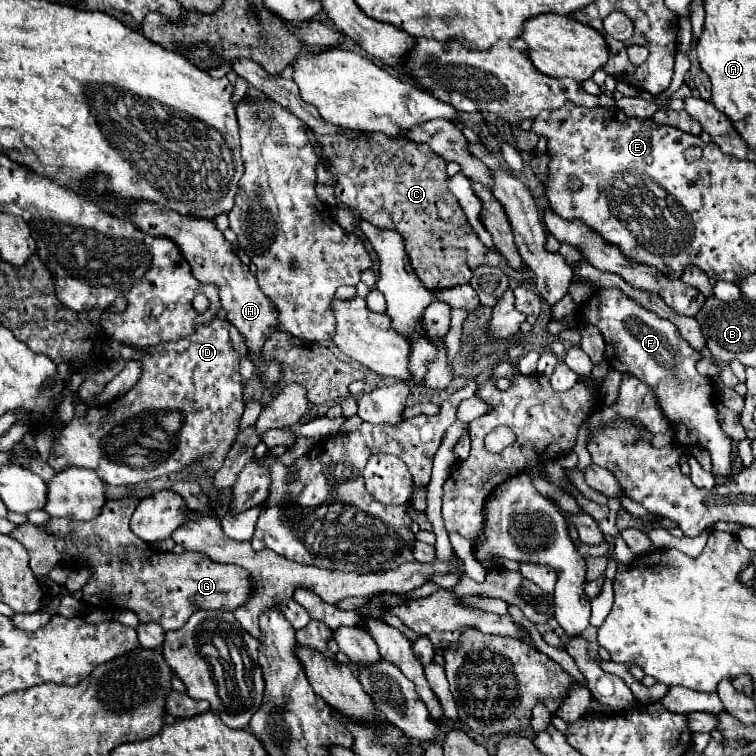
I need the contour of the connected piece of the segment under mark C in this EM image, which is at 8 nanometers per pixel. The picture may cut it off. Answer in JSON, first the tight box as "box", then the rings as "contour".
{"box":[317,132,511,290],"contour":[[[379,132],[361,138],[317,136],[317,140],[337,176],[335,196],[339,202],[377,228],[397,230],[403,236],[411,266],[427,290],[469,282],[471,270],[481,264],[511,270],[505,258],[489,250],[471,230],[459,202],[447,188],[445,160],[427,144],[413,144]]]}

